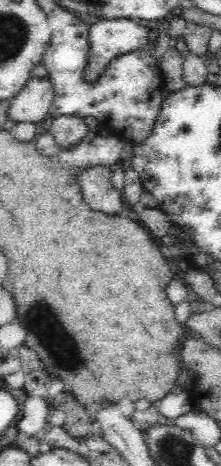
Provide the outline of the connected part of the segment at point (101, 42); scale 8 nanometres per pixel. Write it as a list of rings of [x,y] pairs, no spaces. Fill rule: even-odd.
[[[103,18],[88,21],[88,62],[84,65],[82,78],[92,85],[97,85],[109,63],[114,61],[120,55],[129,53],[137,48],[153,43],[154,38],[151,31],[141,27],[138,21],[125,18]],[[149,33],[149,34],[148,34]]]

